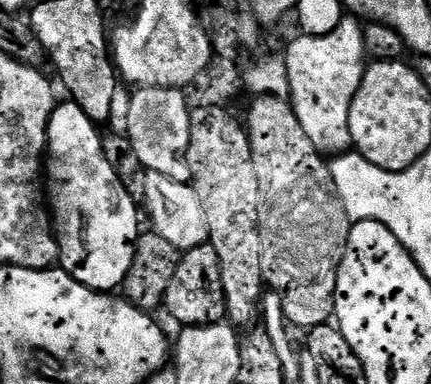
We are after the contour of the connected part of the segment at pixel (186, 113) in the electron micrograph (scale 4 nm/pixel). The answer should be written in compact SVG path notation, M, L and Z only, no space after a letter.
M139 87L132 92L129 99L129 116L125 119L124 130L131 145L135 145L135 153L139 161L143 161L146 172L163 173L163 177L171 177L171 181L192 183L193 174L189 164L189 142L191 141L191 106L185 100L186 92L176 87Z

